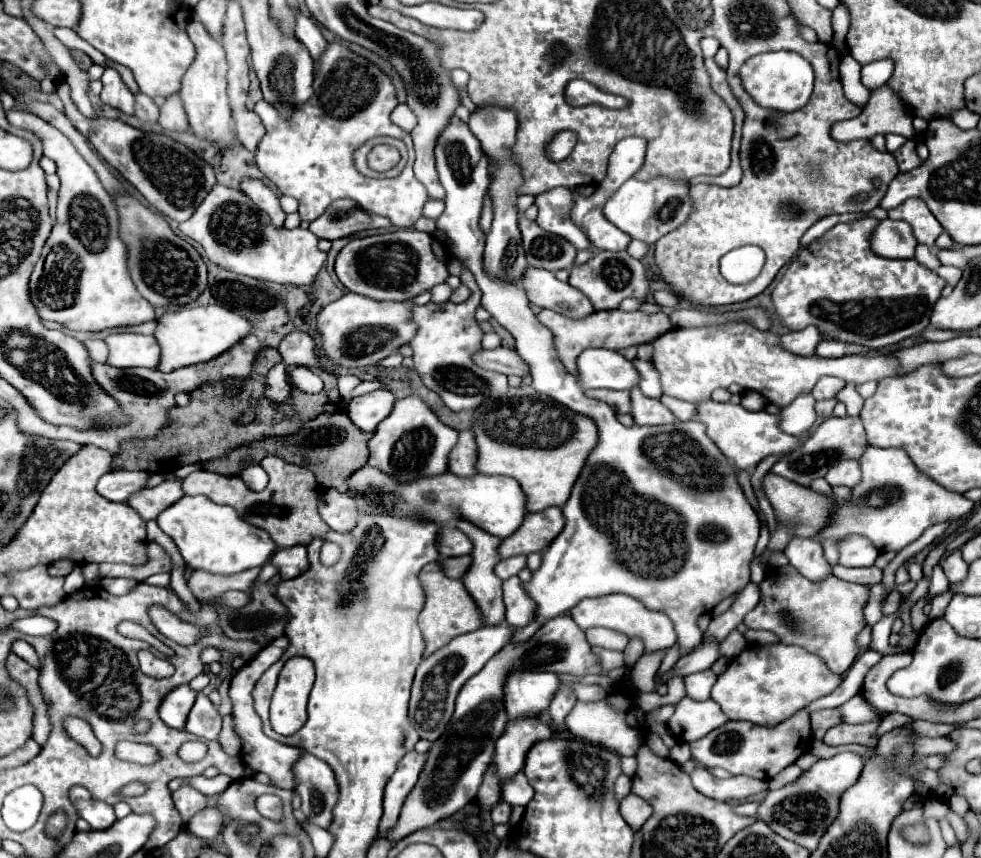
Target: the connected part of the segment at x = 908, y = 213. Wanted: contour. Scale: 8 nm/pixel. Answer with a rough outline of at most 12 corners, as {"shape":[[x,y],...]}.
{"shape":[[922,199],[890,209],[890,219],[910,223],[918,243],[932,247],[940,223]]}

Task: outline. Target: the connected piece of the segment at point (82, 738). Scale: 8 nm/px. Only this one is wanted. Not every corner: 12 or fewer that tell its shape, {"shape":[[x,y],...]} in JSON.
{"shape":[[68,717],[66,731],[88,749],[90,755],[102,753],[86,721]]}

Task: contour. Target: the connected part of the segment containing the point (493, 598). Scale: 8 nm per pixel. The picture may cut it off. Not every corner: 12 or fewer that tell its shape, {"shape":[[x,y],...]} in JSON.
{"shape":[[458,519],[472,539],[462,577],[484,625],[502,625],[502,581],[494,575],[500,539]]}

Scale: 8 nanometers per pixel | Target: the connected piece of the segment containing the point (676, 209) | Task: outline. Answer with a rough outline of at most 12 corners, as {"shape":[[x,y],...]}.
{"shape":[[628,179],[602,211],[650,245],[692,211],[686,181]]}

